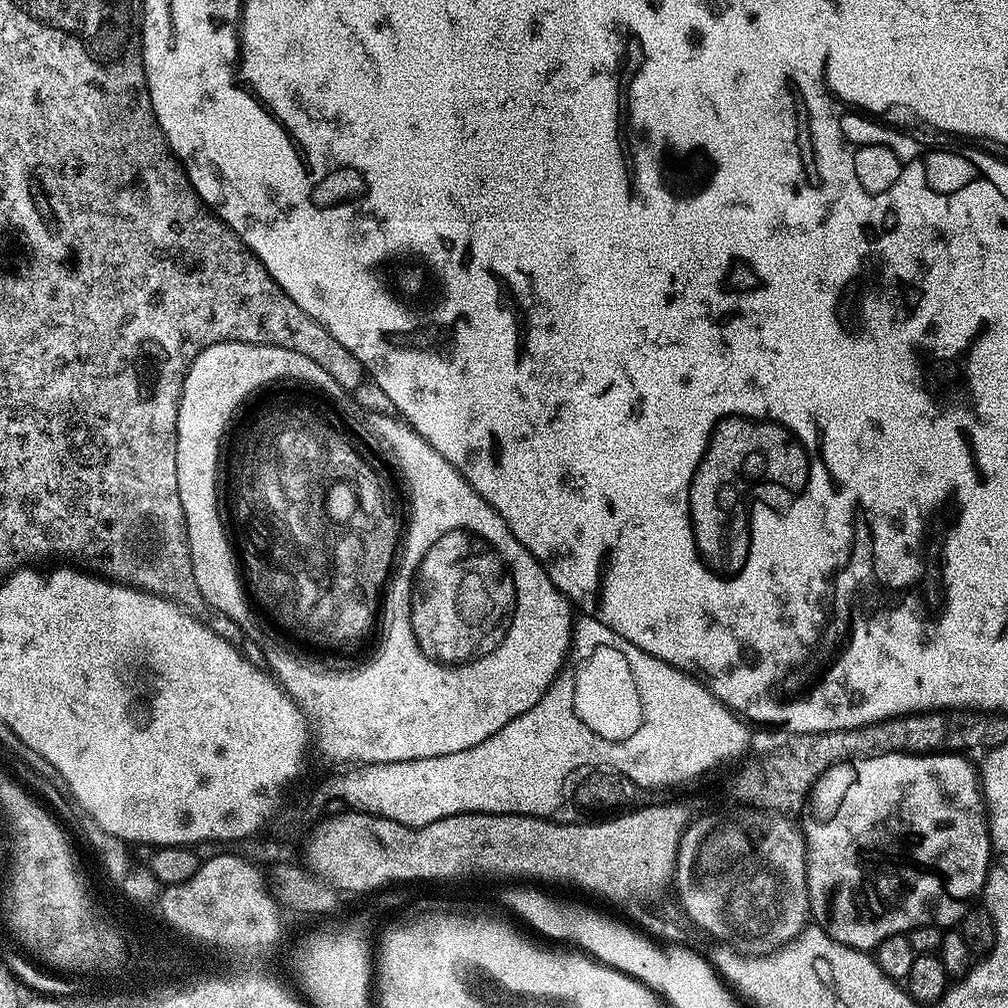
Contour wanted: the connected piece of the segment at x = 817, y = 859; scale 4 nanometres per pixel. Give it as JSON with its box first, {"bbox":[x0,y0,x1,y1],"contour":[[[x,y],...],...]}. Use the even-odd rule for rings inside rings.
{"bbox":[802,752,994,950],"contour":[[[891,752],[835,764],[816,779],[806,801],[808,817],[802,820],[808,846],[808,893],[815,919],[826,926],[832,940],[876,950],[892,935],[930,925],[948,930],[964,919],[972,899],[983,893],[994,859],[980,774],[968,760],[955,752]]]}

